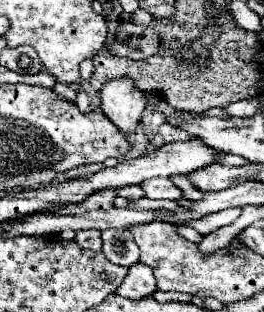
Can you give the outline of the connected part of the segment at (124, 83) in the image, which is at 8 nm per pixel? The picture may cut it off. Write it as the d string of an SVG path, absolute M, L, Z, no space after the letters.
M128 78L108 82L102 92L102 112L110 118L110 122L122 132L132 134L140 124L140 116L146 108L144 94L128 82Z

